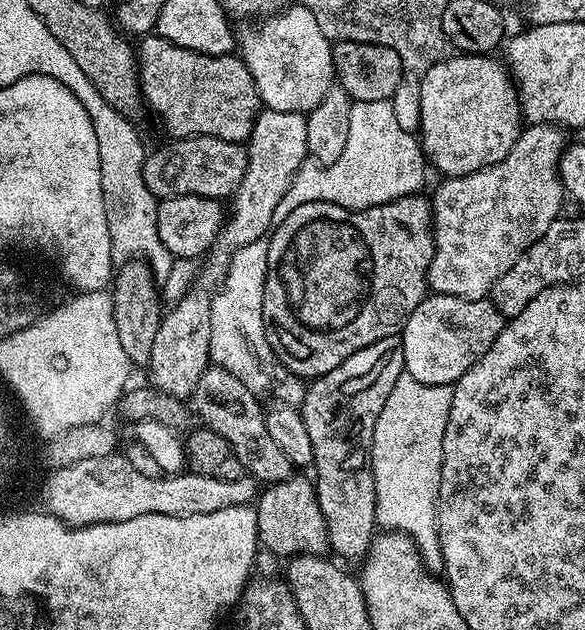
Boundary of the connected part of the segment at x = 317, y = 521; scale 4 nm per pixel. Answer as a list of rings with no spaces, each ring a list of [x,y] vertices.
[[[293,474],[282,482],[267,485],[259,493],[254,507],[258,518],[259,543],[273,556],[291,558],[329,555],[328,520],[322,514],[317,485],[313,481],[311,484],[304,474]]]

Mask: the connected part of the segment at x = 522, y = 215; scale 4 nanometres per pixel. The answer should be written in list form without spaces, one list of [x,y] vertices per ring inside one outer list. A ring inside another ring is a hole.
[[[531,124],[525,127],[519,138],[514,142],[514,146],[510,150],[510,154],[506,154],[506,158],[502,158],[502,162],[494,162],[494,166],[483,168],[477,172],[471,172],[465,176],[450,176],[441,179],[440,185],[436,188],[436,193],[431,193],[430,203],[432,205],[432,237],[436,243],[434,250],[434,258],[430,262],[430,270],[428,271],[428,287],[433,293],[441,296],[457,296],[458,298],[466,298],[467,300],[483,300],[489,295],[494,286],[494,282],[502,274],[506,274],[506,270],[510,270],[514,266],[514,262],[518,262],[518,258],[522,258],[522,254],[526,250],[530,250],[530,246],[534,246],[534,242],[538,242],[546,234],[546,230],[550,230],[550,226],[561,215],[560,207],[566,201],[566,193],[564,187],[560,185],[560,156],[564,153],[566,147],[565,129],[554,124]]]

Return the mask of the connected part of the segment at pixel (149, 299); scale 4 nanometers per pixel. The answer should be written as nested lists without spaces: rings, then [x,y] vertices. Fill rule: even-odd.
[[[130,259],[119,265],[110,288],[110,310],[118,330],[118,342],[126,350],[129,365],[146,366],[154,350],[154,338],[158,335],[158,326],[162,315],[161,289],[154,279],[151,267],[139,259]]]

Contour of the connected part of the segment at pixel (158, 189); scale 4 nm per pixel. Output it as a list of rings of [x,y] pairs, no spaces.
[[[186,136],[173,139],[168,143],[172,144],[158,149],[157,152],[149,151],[144,158],[144,185],[151,190],[153,196],[157,198],[163,198],[165,196],[205,196],[211,200],[223,201],[225,198],[231,198],[238,190],[238,186],[242,182],[242,174],[246,174],[246,166],[248,165],[248,149],[243,143],[235,144],[229,140],[214,138],[213,136]]]

